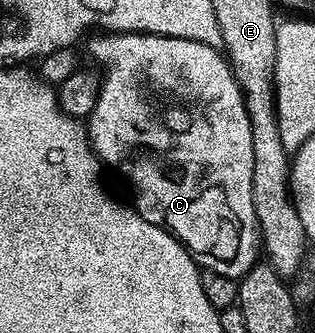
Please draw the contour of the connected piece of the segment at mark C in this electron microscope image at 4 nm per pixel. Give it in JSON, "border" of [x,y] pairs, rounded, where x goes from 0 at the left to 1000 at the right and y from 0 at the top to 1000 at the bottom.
{"border":[[[314,99],[302,120],[279,135],[276,153],[305,177],[314,189],[330,189],[340,198],[340,216],[324,216],[321,246],[314,255],[314,288],[308,303],[295,315],[286,345],[276,348],[270,360],[270,378],[276,384],[276,414],[289,423],[289,444],[302,450],[302,462],[314,468],[317,492],[356,502],[365,514],[381,514],[397,535],[416,547],[416,574],[429,583],[429,601],[422,601],[422,619],[429,634],[448,652],[460,652],[460,664],[473,664],[486,676],[502,682],[521,682],[524,691],[540,694],[584,742],[603,754],[610,772],[619,775],[619,787],[632,793],[635,805],[648,814],[673,814],[676,820],[702,820],[714,832],[727,832],[740,841],[768,838],[775,820],[781,820],[790,805],[810,799],[816,781],[829,766],[829,697],[822,688],[822,667],[810,649],[810,631],[803,628],[803,387],[797,384],[797,366],[790,363],[790,339],[784,336],[784,321],[771,312],[771,273],[759,264],[759,246],[746,240],[746,225],[733,213],[730,186],[695,141],[667,141],[651,135],[638,123],[613,123],[610,117],[552,117],[533,105],[473,105],[463,99]]]}

